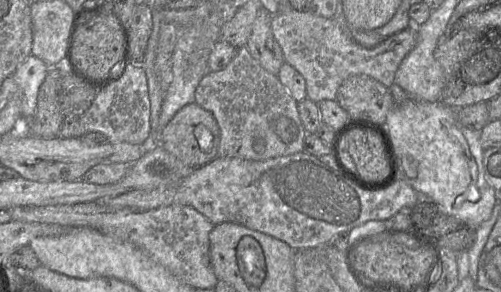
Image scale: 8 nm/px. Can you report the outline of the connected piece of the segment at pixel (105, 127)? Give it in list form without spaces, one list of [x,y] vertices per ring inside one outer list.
[[[130,64],[123,76],[101,90],[81,116],[84,135],[89,132],[103,133],[112,143],[144,143],[151,133],[151,105],[149,99],[147,77],[142,65]]]

